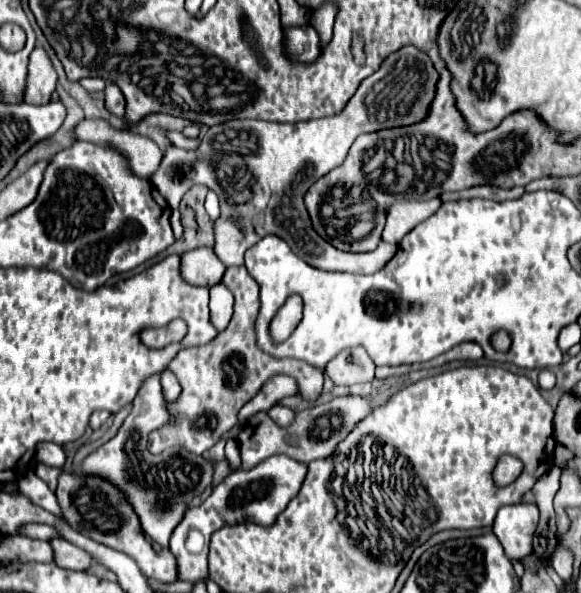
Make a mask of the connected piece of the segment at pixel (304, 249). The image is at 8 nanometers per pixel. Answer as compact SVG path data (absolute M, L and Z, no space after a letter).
M401 51L387 57L381 69L359 85L359 89L355 91L355 95L350 98L339 115L299 121L295 125L231 119L231 121L209 127L209 131L201 139L201 145L197 147L195 153L169 145L163 155L159 145L151 141L149 137L137 135L131 129L115 129L103 119L83 119L73 129L73 135L77 141L109 141L109 145L117 145L125 153L125 157L129 157L129 163L133 165L133 169L137 169L137 173L141 173L145 179L151 177L151 183L157 187L159 193L163 193L163 185L209 185L209 189L217 193L219 203L221 203L221 219L215 221L215 247L213 249L227 267L239 267L245 251L253 243L257 243L261 237L277 235L283 241L287 241L293 253L297 253L297 257L307 261L311 267L317 267L321 271L371 275L371 273L377 273L395 255L397 251L395 245L415 225L431 217L441 207L441 199L459 201L459 199L481 197L481 199L507 201L507 199L517 199L525 193L523 187L501 189L495 185L477 185L477 187L469 187L469 189L455 191L455 193L443 193L441 197L435 197L429 201L393 203L387 211L387 225L383 229L383 241L377 245L375 251L369 251L369 253L339 251L315 233L315 229L311 227L307 209L303 205L305 191L325 173L329 173L331 169L339 167L345 161L345 155L357 135L379 131L379 129L403 127L399 99L393 101L393 107L387 113L387 121L383 123L371 121L367 113L367 105L365 105L365 97L371 93L373 83L387 77L399 59L401 59Z

